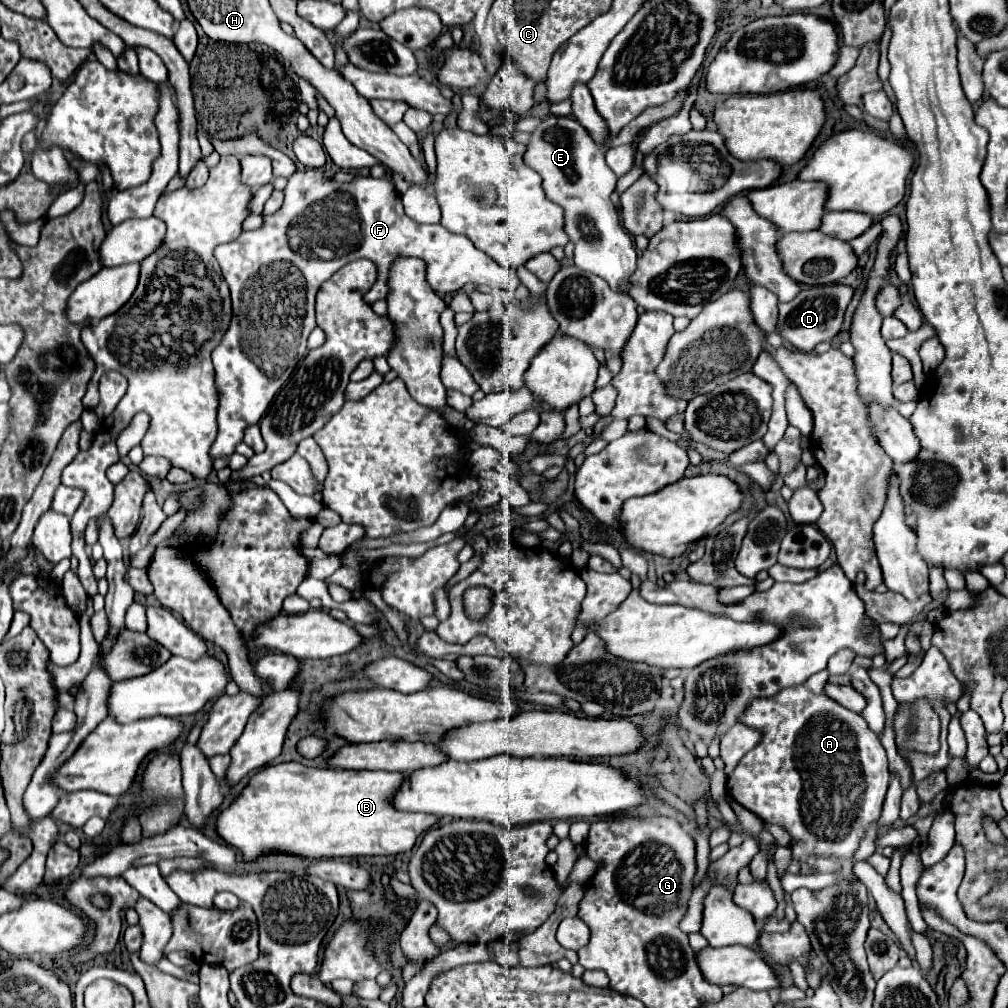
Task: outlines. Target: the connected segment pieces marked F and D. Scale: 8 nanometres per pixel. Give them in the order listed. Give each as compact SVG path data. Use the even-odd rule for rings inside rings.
M298 169L284 189L284 205L278 213L264 217L264 227L256 231L244 231L236 241L218 245L216 259L222 267L222 275L232 293L232 323L224 335L224 341L212 351L212 363L216 369L216 385L220 389L220 409L218 409L218 437L210 447L210 459L226 459L234 453L236 445L242 443L246 427L258 423L268 409L274 395L286 385L294 367L304 355L308 355L306 339L310 331L316 327L314 319L314 303L316 293L324 281L328 281L340 267L356 259L370 259L378 269L376 283L364 295L364 301L372 305L378 299L386 299L388 295L388 267L394 257L418 257L428 263L426 279L430 287L438 293L454 293L460 291L466 283L488 285L492 289L506 289L514 293L520 285L520 279L514 269L500 267L492 257L484 255L474 243L464 237L446 231L440 225L420 225L412 221L400 201L400 193L396 197L396 189L392 181L373 177L358 177L352 183L336 183L328 179L320 169ZM322 255L332 255L332 259L320 259Z
M822 285L822 287L802 289L800 295L796 295L796 299L778 305L780 315L778 315L776 331L794 349L810 353L818 343L832 341L840 333L844 323L844 313L852 295L854 291L848 285Z

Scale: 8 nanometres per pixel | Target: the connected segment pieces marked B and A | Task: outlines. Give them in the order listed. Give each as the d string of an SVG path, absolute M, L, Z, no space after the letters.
M290 761L258 771L240 797L218 815L220 837L242 851L246 861L262 853L284 851L304 857L358 857L358 855L396 855L416 845L416 839L438 823L436 815L406 813L392 805L394 793L408 781L406 773L394 771L352 771L352 769L314 769Z
M786 687L774 697L766 699L752 699L752 703L744 709L742 717L748 717L748 725L762 733L760 743L750 749L728 777L728 793L748 811L756 813L764 823L780 825L788 831L792 859L794 861L808 861L808 857L828 857L828 859L850 859L854 865L856 877L868 887L872 893L878 911L882 913L884 921L898 937L902 949L916 965L916 951L912 945L912 925L906 917L904 899L900 893L894 893L884 877L864 859L854 859L854 853L860 847L864 833L878 821L882 813L884 795L890 783L888 759L886 751L880 743L880 737L868 727L862 715L848 711L840 703L832 701L826 695L816 695L806 687Z

